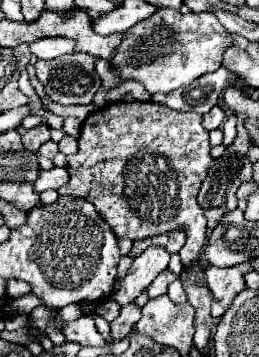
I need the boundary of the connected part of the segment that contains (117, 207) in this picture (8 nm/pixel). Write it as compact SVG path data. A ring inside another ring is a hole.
M155 101L147 103L109 103L87 117L79 135L79 153L67 157L69 183L59 187L59 195L81 197L95 205L97 213L111 225L111 231L117 239L129 237L131 241L139 241L151 235L167 233L177 227L187 227L187 243L181 249L181 261L189 267L199 259L201 249L205 247L207 225L203 217L203 209L199 209L195 195L207 177L213 159L209 155L209 133L201 125L201 115L197 113L181 113L167 109Z

